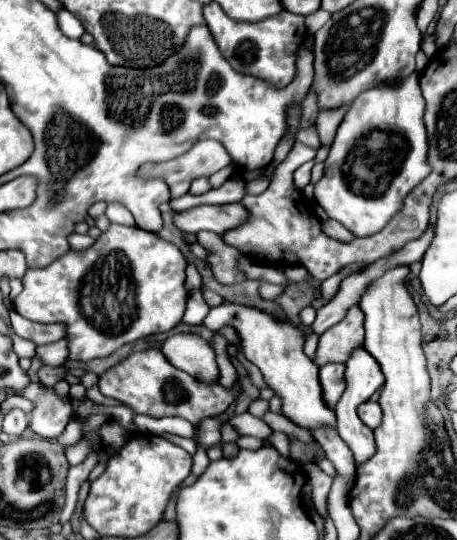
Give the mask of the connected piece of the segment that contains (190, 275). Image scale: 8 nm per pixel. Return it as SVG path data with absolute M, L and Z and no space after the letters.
M188 260L185 285L189 293L195 293L195 291L199 291L199 289L201 289L201 275L199 275L199 271L197 271L195 263L191 263L191 261Z

